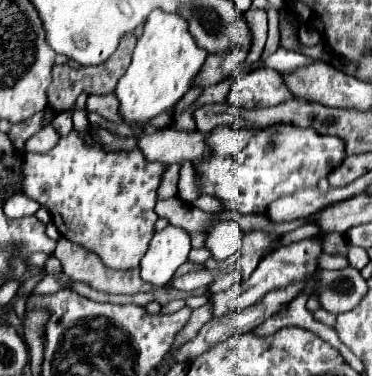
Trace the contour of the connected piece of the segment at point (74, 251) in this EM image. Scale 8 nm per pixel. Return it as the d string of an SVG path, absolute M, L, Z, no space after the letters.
M62 236L57 241L53 254L60 260L64 273L70 279L86 281L98 291L134 295L134 293L148 293L156 289L150 283L144 283L140 279L138 269L116 271L110 267L104 267L104 263L100 263L100 257L96 253L84 251L84 247Z

